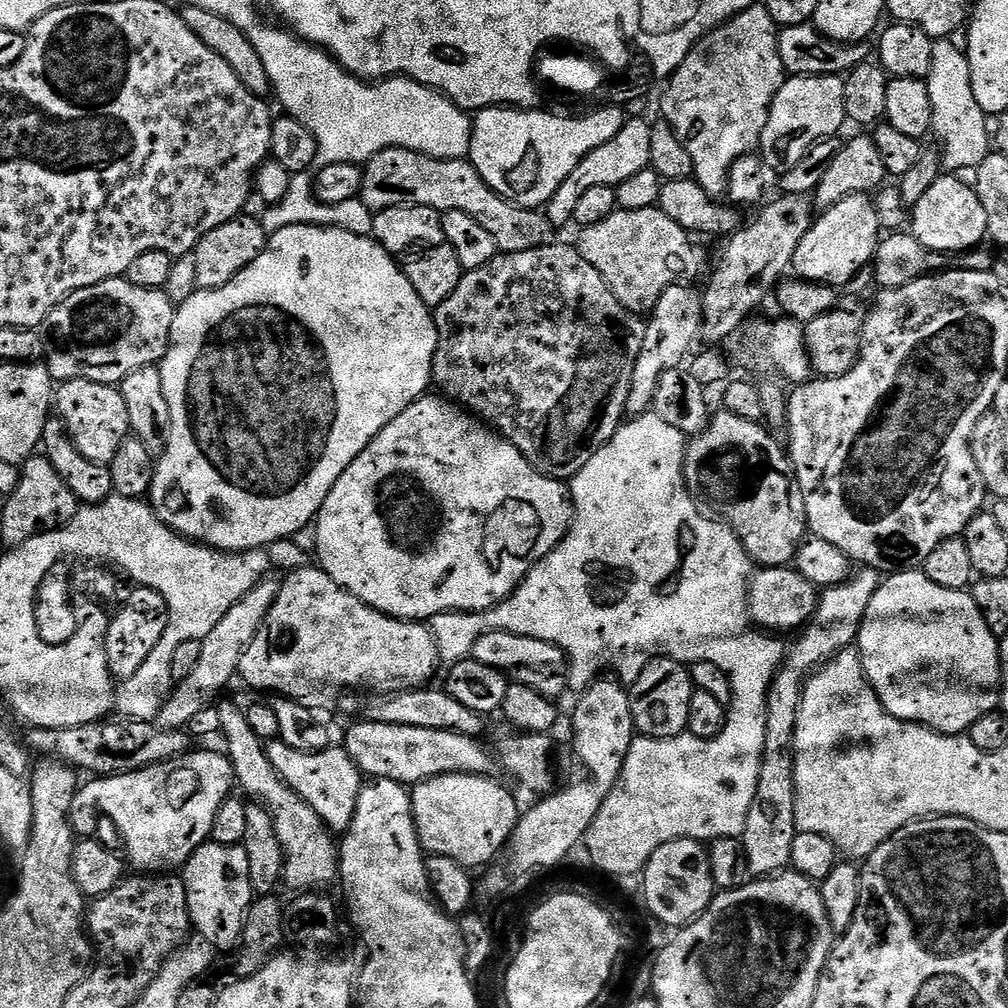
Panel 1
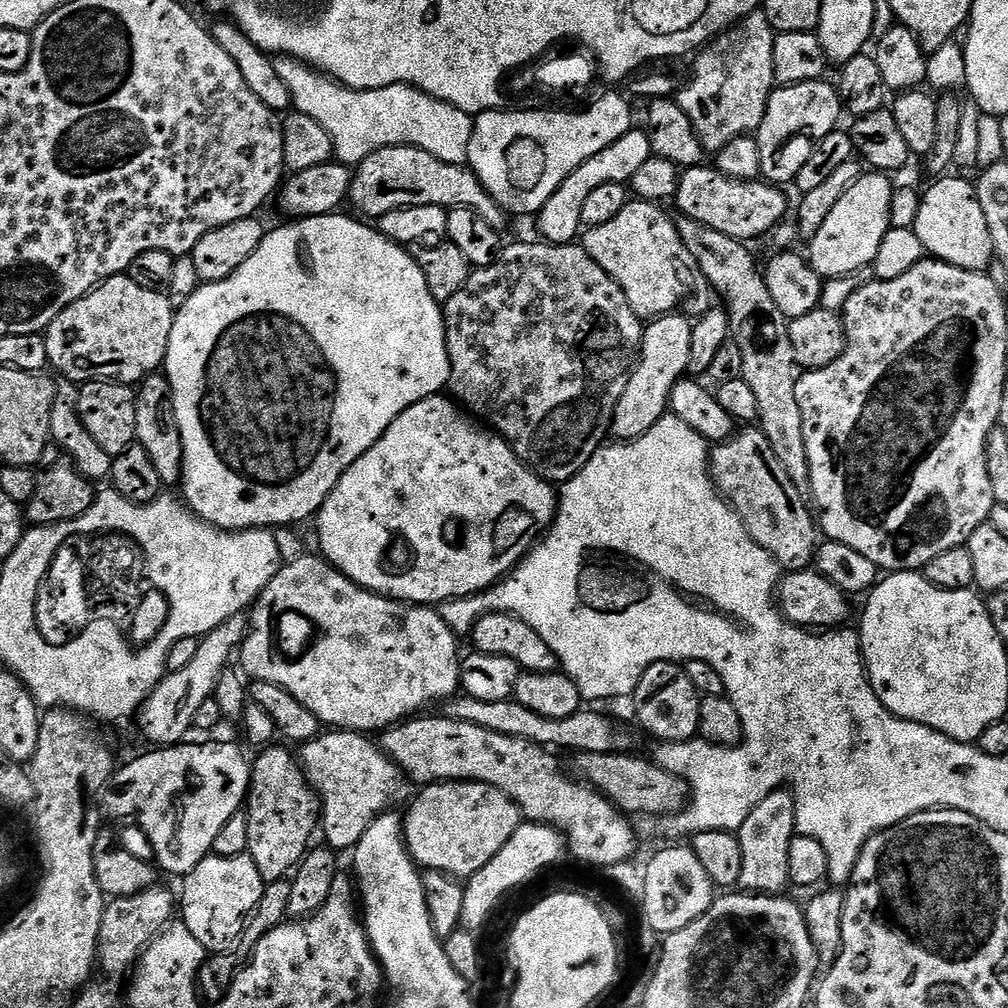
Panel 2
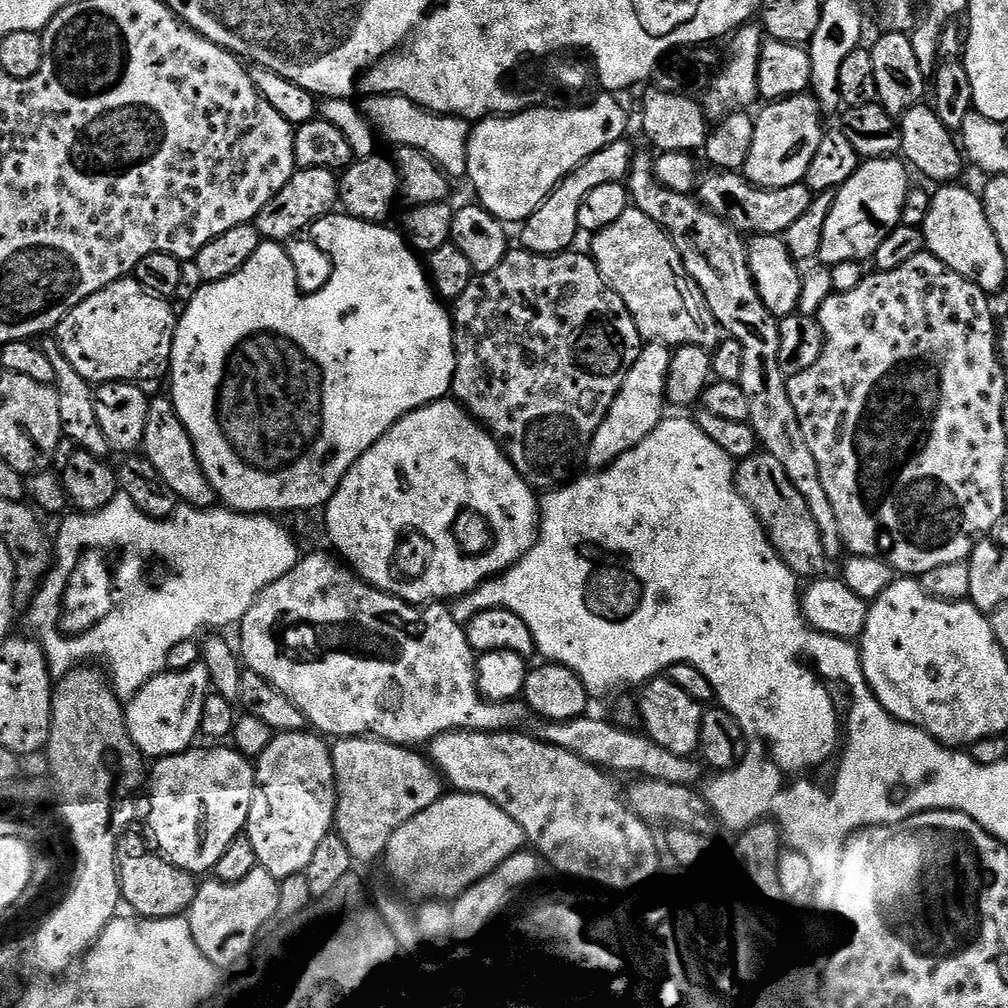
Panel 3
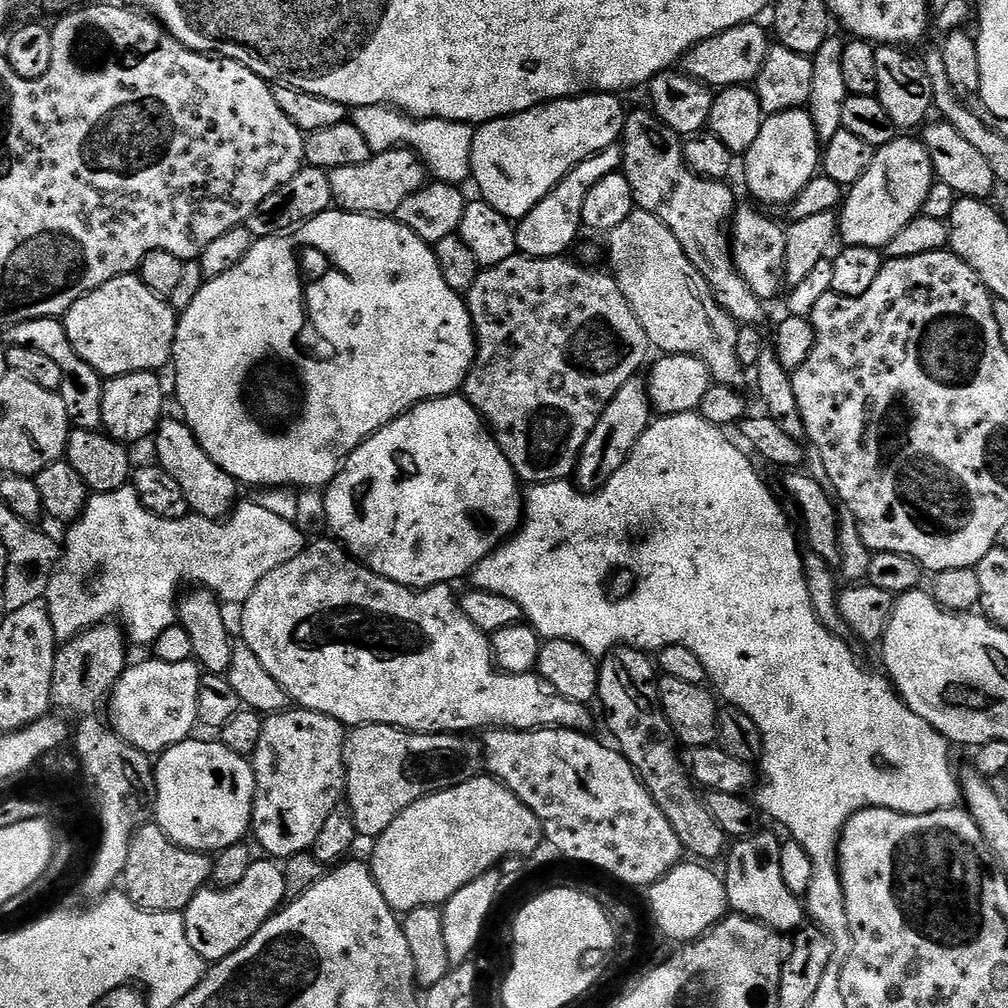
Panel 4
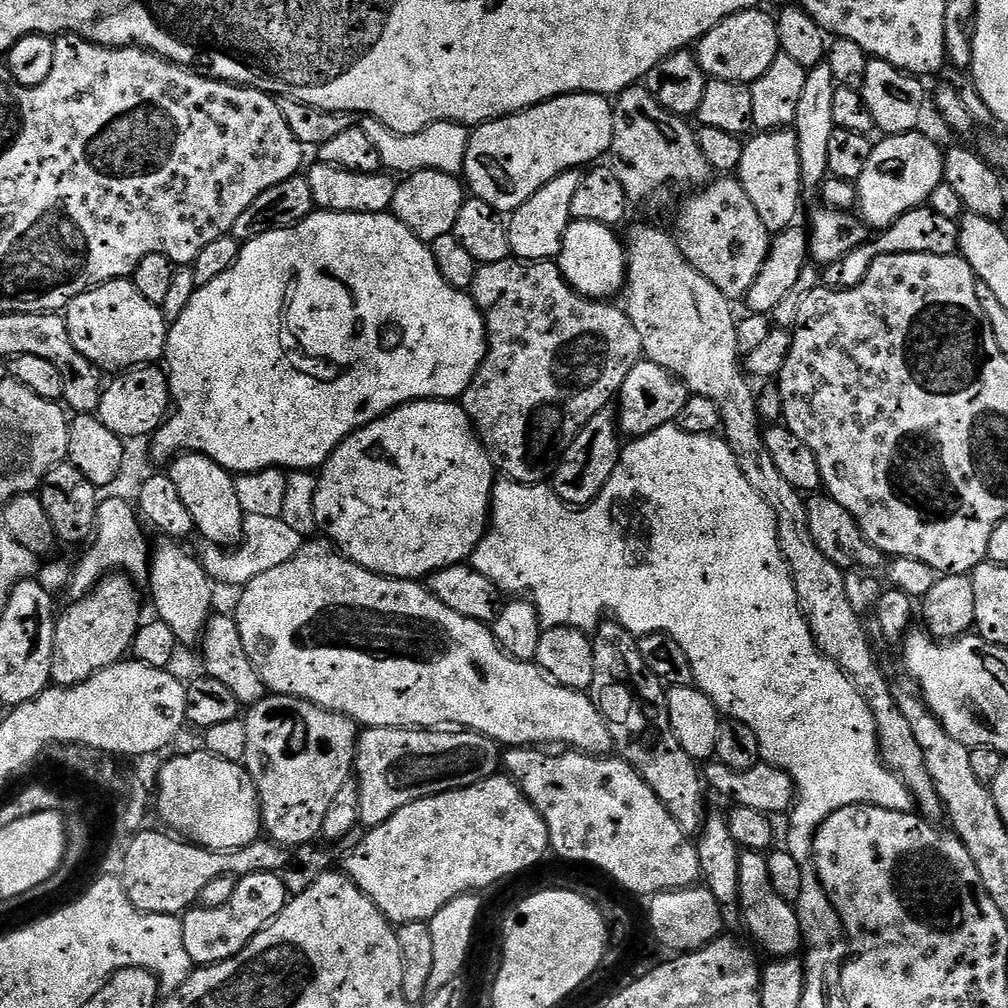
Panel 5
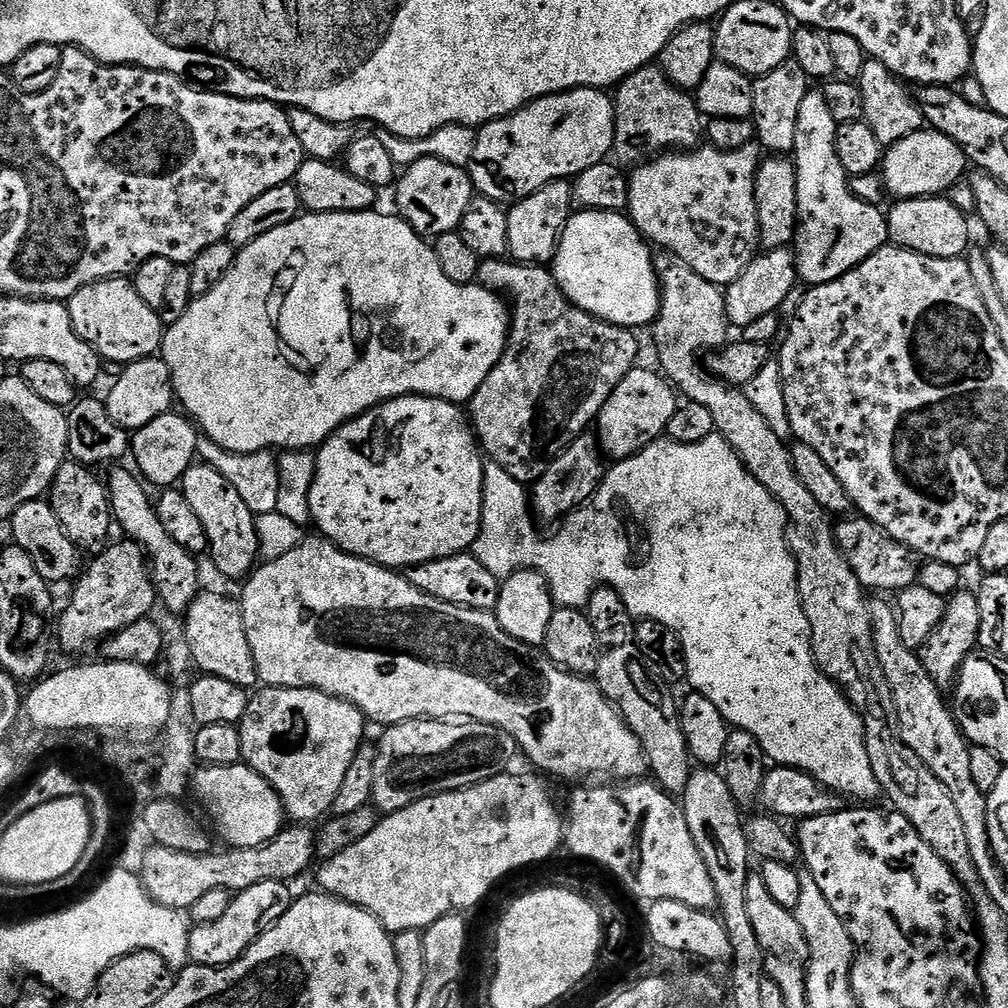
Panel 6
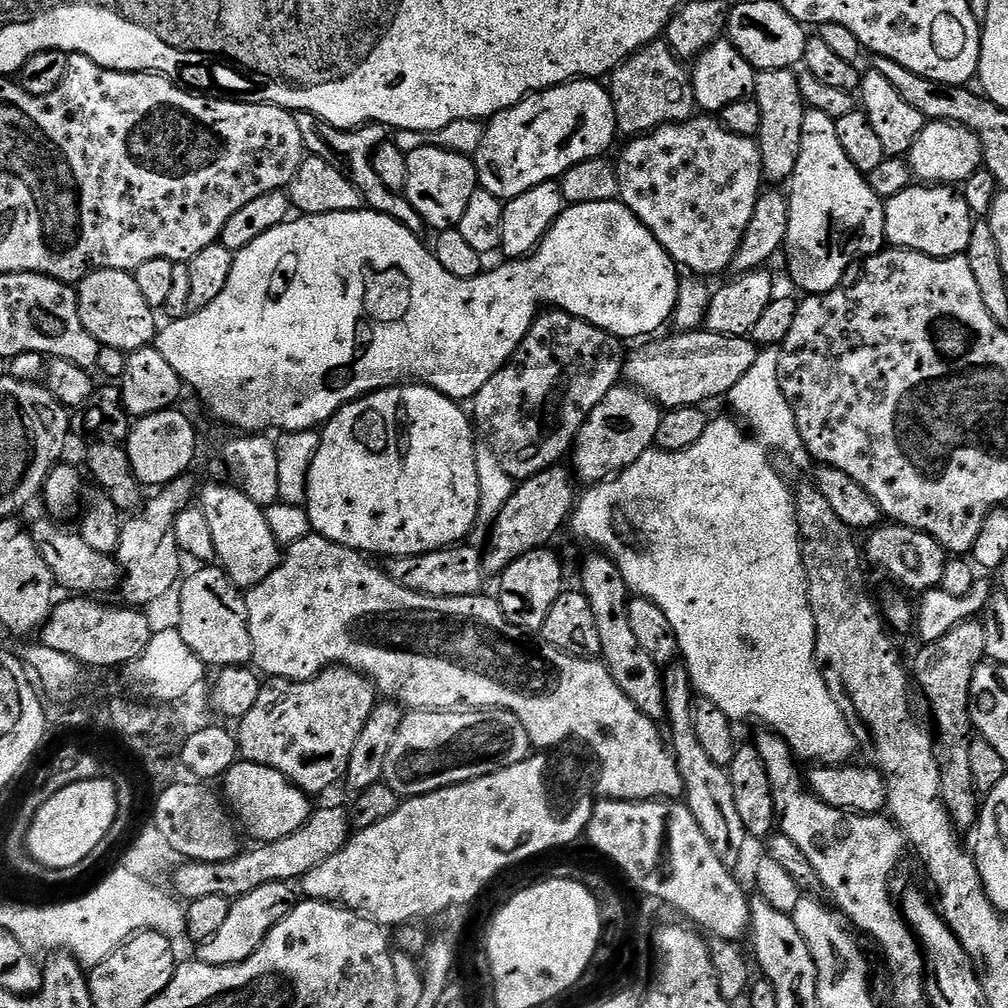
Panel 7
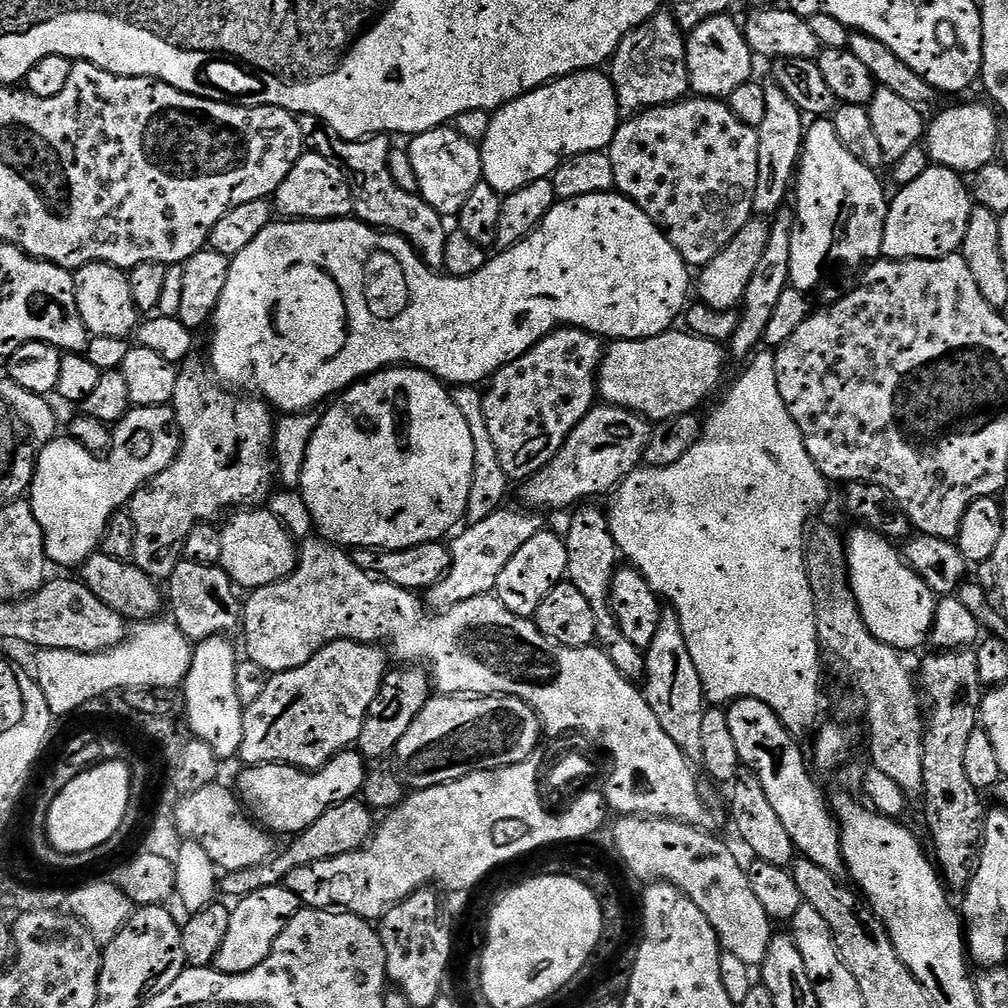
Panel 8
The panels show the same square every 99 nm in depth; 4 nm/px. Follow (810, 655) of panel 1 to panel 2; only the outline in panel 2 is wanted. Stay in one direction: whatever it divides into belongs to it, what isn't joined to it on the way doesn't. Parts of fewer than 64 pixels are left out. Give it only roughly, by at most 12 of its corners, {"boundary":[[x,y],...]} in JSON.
{"boundary":[[791,791],[748,809],[738,833],[739,887],[789,887],[796,831]]}

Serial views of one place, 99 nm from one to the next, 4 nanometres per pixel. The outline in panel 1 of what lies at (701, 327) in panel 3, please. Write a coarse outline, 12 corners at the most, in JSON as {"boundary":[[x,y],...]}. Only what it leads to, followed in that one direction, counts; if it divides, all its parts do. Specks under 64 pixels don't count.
{"boundary":[[659,207],[580,228],[582,258],[637,314],[696,254]]}

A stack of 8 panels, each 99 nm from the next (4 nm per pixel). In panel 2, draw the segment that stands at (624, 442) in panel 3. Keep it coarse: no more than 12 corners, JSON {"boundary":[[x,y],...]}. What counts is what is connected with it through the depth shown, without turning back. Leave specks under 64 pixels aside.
{"boundary":[[693,321],[645,327],[610,412],[613,441],[638,439],[669,411],[688,372]]}

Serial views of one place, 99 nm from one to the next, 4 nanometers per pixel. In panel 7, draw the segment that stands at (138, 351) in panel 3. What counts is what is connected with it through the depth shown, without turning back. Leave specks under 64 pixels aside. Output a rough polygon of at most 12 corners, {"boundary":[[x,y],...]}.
{"boundary":[[133,273],[80,281],[82,326],[117,354],[155,341],[157,313]]}

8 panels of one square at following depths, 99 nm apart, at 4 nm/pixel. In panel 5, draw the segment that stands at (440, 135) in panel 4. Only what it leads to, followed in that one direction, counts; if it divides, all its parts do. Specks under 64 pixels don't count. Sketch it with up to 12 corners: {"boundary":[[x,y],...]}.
{"boundary":[[379,120],[362,127],[393,173],[463,173],[470,135],[443,120],[399,136]]}

